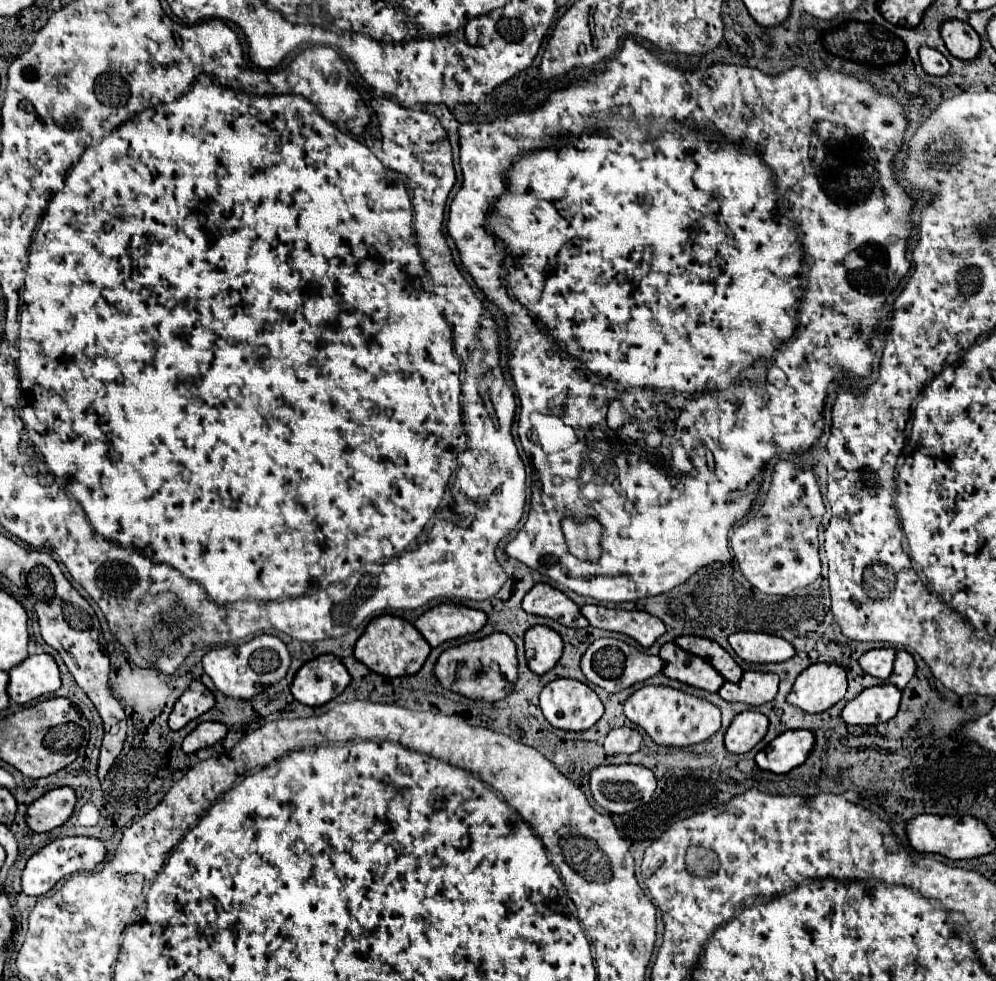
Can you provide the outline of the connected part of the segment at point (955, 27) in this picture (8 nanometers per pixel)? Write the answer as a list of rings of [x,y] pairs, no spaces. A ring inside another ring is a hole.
[[[946,20],[940,26],[940,34],[956,58],[974,58],[980,52],[980,36],[964,20]]]

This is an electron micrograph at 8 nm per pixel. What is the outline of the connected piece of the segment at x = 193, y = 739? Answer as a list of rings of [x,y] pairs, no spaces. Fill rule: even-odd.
[[[200,722],[182,742],[182,750],[186,754],[192,754],[200,748],[208,748],[214,746],[216,742],[220,742],[226,736],[228,728],[220,722]]]

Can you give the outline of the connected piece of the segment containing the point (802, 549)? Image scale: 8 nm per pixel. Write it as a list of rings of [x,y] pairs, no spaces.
[[[780,460],[776,464],[772,486],[768,492],[768,498],[756,518],[748,520],[746,524],[740,524],[730,538],[732,550],[736,560],[740,562],[742,574],[750,580],[752,586],[756,586],[764,594],[780,594],[786,596],[792,590],[804,588],[812,584],[820,576],[820,558],[818,558],[818,524],[824,516],[824,502],[822,494],[818,490],[818,482],[812,470],[800,470],[796,464]]]

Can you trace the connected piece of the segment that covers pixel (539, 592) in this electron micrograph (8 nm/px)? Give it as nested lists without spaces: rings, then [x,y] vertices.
[[[534,584],[524,596],[522,608],[528,614],[552,618],[568,628],[586,628],[588,620],[580,614],[578,604],[574,604],[564,592],[550,584]]]

